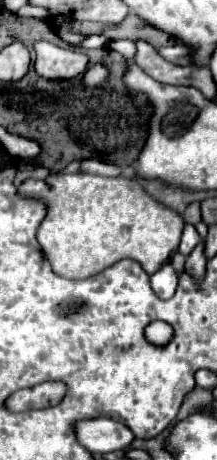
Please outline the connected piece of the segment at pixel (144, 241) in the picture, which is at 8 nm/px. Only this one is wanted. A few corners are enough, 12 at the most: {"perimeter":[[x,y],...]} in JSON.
{"perimeter":[[26,180],[38,244],[70,280],[118,260],[158,272],[184,220],[140,182]]}

